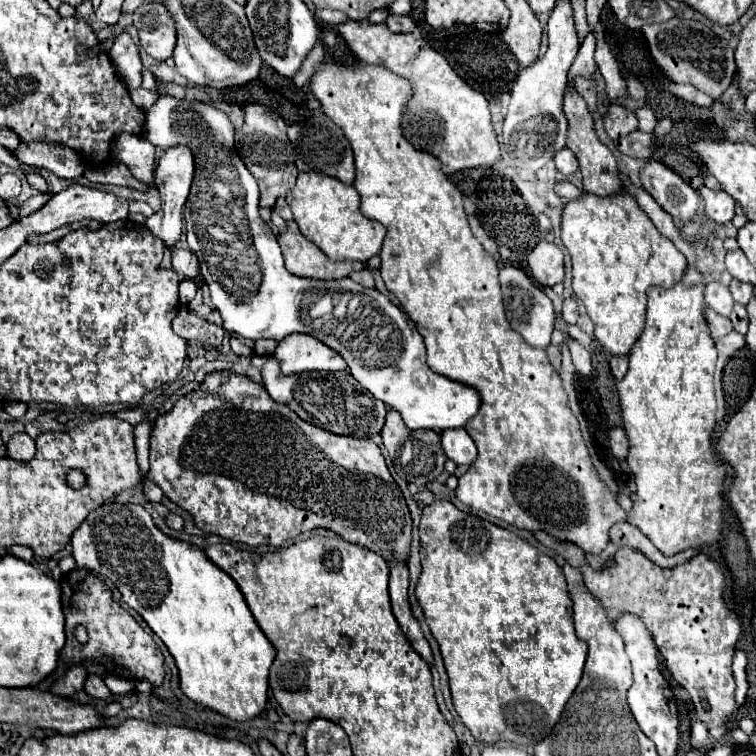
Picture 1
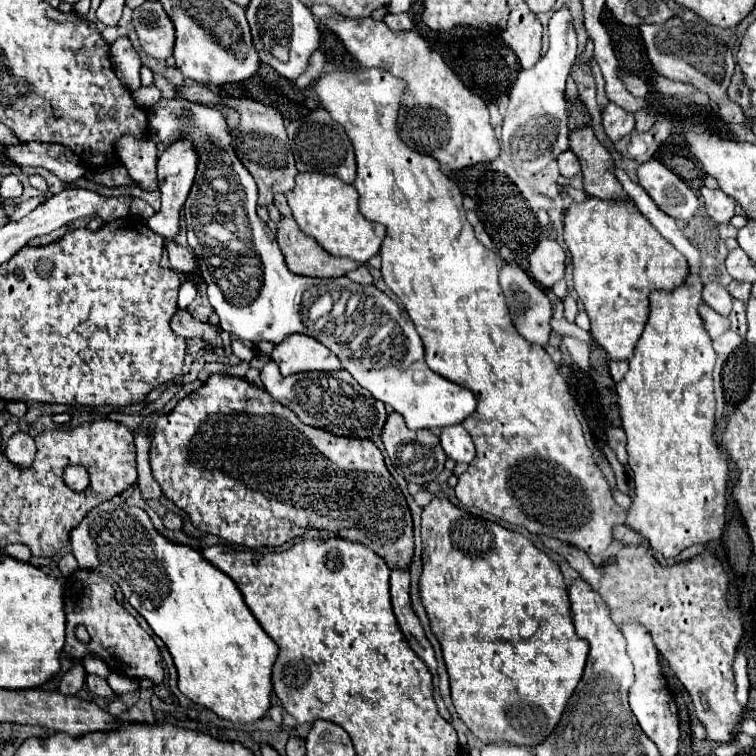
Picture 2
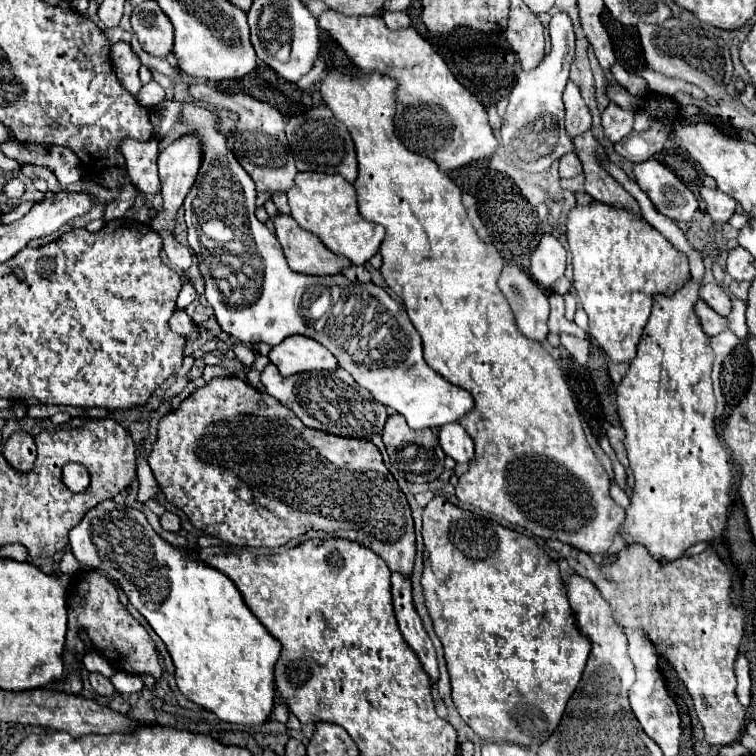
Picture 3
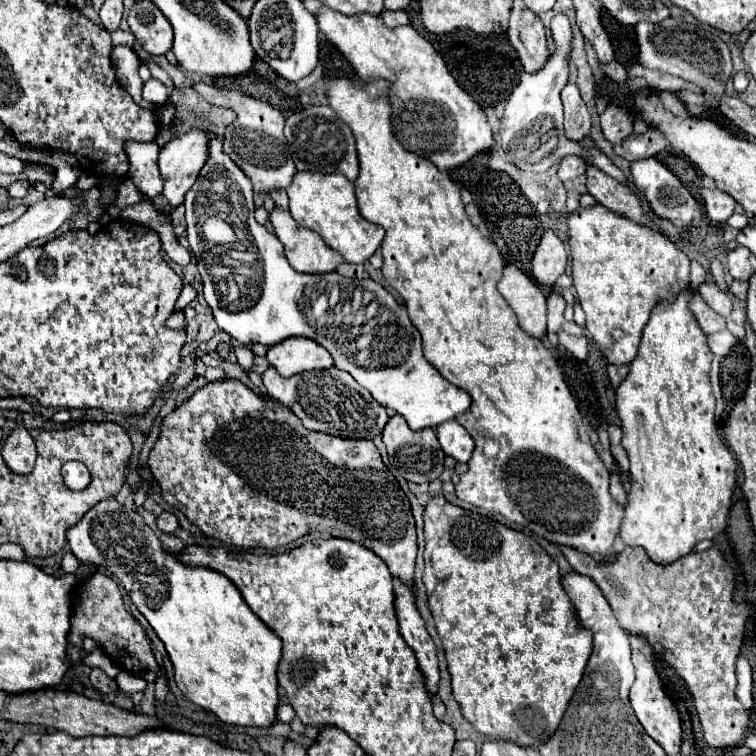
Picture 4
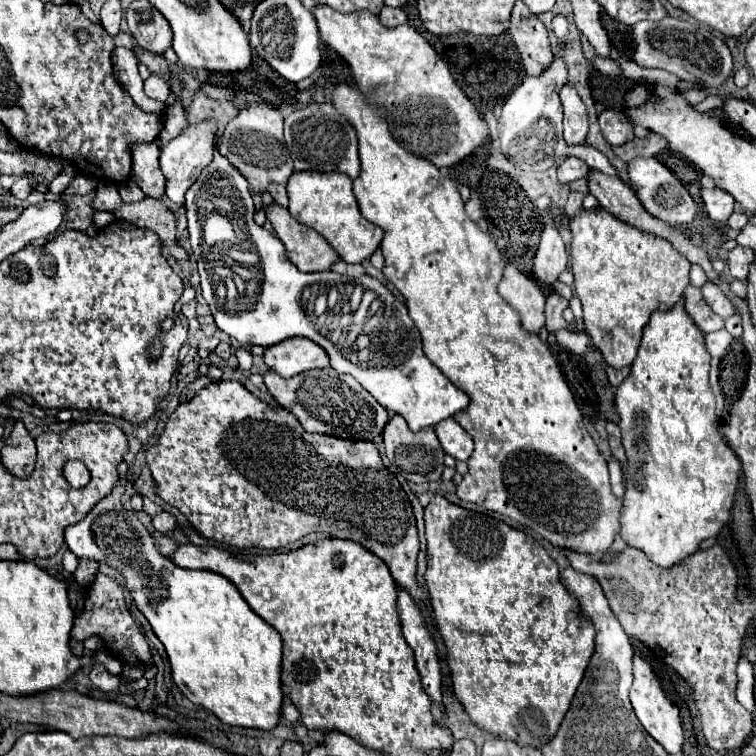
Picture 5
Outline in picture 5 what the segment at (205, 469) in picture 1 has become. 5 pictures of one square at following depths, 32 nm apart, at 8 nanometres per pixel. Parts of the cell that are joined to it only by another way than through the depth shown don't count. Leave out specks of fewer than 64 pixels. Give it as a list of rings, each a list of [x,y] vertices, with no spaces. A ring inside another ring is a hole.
[[[222,380],[222,382],[212,382],[212,384],[204,386],[200,392],[194,394],[192,400],[188,400],[186,404],[180,404],[168,416],[166,426],[164,426],[158,442],[148,450],[148,468],[152,472],[152,478],[158,484],[158,496],[164,502],[168,502],[170,506],[178,508],[188,518],[188,522],[206,538],[214,538],[220,542],[228,540],[228,544],[236,546],[236,548],[270,548],[270,550],[276,550],[280,546],[288,546],[288,544],[304,538],[310,532],[326,532],[332,538],[354,540],[354,542],[362,544],[366,550],[370,550],[372,554],[376,554],[378,558],[382,558],[386,562],[386,566],[390,568],[394,580],[404,590],[410,592],[410,596],[414,598],[416,604],[422,604],[422,592],[416,584],[416,556],[418,556],[420,546],[418,546],[418,532],[416,532],[416,520],[412,514],[412,506],[408,502],[406,492],[398,484],[396,476],[392,472],[388,472],[388,468],[382,464],[382,458],[380,458],[374,442],[342,440],[342,438],[334,438],[334,436],[326,436],[326,434],[304,432],[298,418],[292,412],[288,412],[284,408],[274,408],[272,404],[262,402],[258,396],[254,396],[250,390],[246,390],[238,380]]]

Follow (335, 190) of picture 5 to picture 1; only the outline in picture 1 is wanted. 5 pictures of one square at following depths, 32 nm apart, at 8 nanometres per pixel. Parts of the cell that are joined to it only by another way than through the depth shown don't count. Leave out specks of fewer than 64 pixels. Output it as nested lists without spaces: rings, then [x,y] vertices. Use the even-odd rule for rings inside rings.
[[[298,174],[296,186],[286,196],[294,220],[300,226],[300,232],[314,242],[330,260],[358,260],[368,262],[380,252],[386,228],[380,222],[374,222],[360,212],[360,196],[354,186],[340,184],[340,180],[326,174]]]

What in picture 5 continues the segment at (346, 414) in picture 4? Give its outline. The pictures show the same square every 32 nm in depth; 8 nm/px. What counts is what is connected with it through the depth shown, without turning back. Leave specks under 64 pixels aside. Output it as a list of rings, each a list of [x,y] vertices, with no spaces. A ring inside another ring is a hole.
[[[334,368],[308,370],[294,378],[282,378],[274,370],[264,374],[264,384],[272,398],[286,410],[290,410],[306,432],[320,432],[350,440],[374,440],[382,434],[388,412],[350,376],[334,372]]]

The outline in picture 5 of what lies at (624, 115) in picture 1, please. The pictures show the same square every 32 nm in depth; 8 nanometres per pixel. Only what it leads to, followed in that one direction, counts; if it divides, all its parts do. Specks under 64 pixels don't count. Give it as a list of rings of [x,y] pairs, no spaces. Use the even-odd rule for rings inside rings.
[[[606,109],[598,116],[598,123],[602,128],[604,138],[612,144],[612,146],[620,146],[628,140],[634,138],[632,132],[632,124],[630,120],[624,116],[623,110]]]

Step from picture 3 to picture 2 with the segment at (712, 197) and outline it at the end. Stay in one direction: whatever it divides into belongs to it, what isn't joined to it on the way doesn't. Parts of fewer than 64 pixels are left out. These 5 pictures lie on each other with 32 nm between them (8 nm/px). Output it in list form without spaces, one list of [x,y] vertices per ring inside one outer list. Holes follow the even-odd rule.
[[[706,186],[700,188],[700,194],[704,198],[704,208],[708,216],[714,222],[718,224],[730,222],[730,218],[734,216],[734,206],[736,206],[736,202],[730,196],[726,196],[722,190],[710,190]]]

